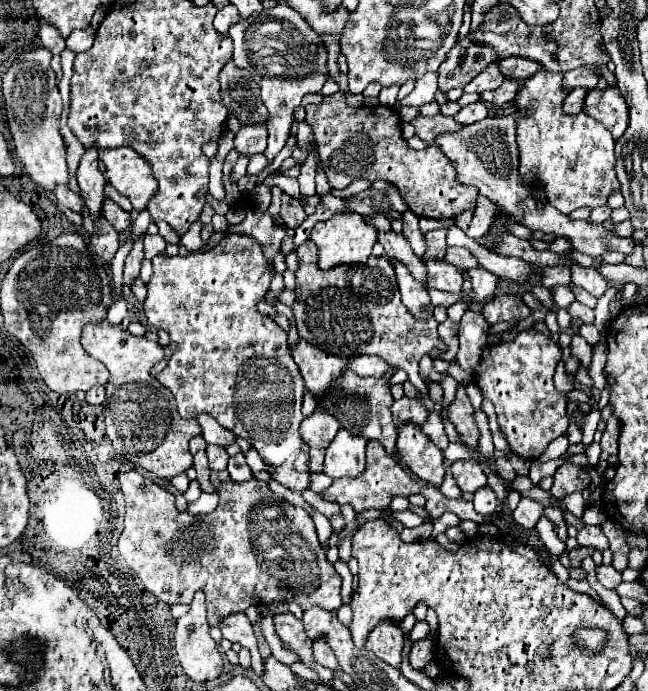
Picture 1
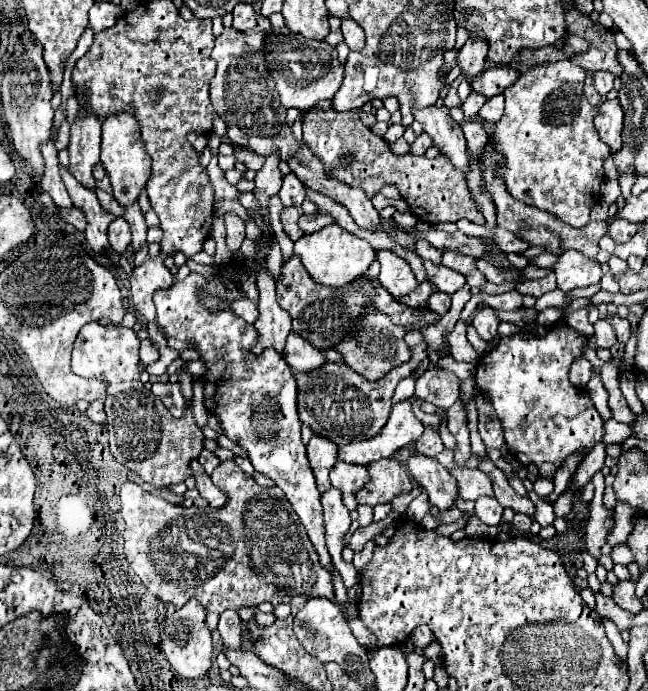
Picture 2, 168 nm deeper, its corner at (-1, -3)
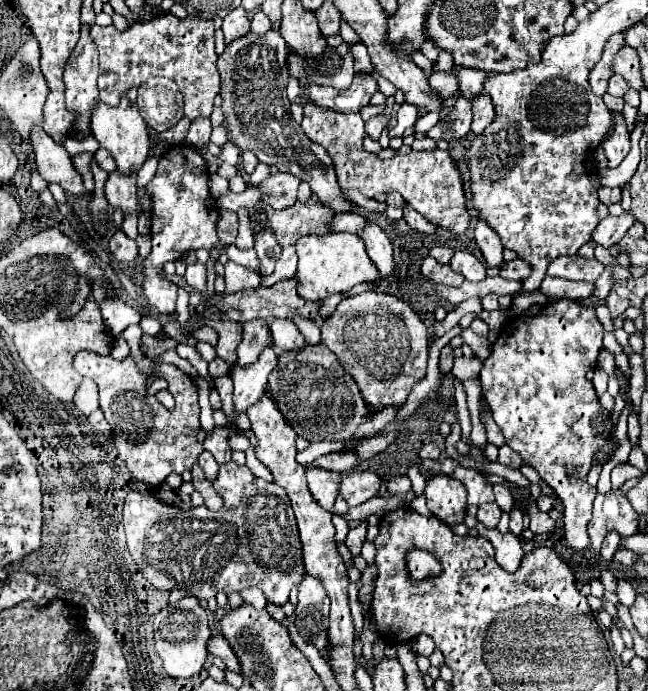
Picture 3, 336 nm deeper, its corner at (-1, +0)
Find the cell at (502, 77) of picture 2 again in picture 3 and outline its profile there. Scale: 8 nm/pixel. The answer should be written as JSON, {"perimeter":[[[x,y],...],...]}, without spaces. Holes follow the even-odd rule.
{"perimeter":[[[460,69],[458,71],[458,91],[460,91],[460,95],[466,97],[466,99],[480,95],[482,85],[484,85],[484,77],[488,77],[488,73],[480,73],[476,69]]]}

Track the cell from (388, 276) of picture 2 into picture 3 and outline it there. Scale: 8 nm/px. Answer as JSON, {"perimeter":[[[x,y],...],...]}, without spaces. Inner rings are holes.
{"perimeter":[[[368,221],[366,227],[360,233],[360,239],[364,241],[366,253],[372,259],[372,263],[378,267],[382,277],[388,277],[394,269],[394,259],[392,259],[392,243],[388,235],[380,229],[376,221]]]}

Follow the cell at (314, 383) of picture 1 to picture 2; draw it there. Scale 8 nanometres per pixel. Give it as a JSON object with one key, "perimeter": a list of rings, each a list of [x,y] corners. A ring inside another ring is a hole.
{"perimeter":[[[296,334],[288,336],[288,344],[286,344],[282,356],[294,372],[312,372],[326,364],[326,356],[322,352],[316,352],[316,348],[312,348],[312,344],[308,344],[308,340],[304,340]]]}

